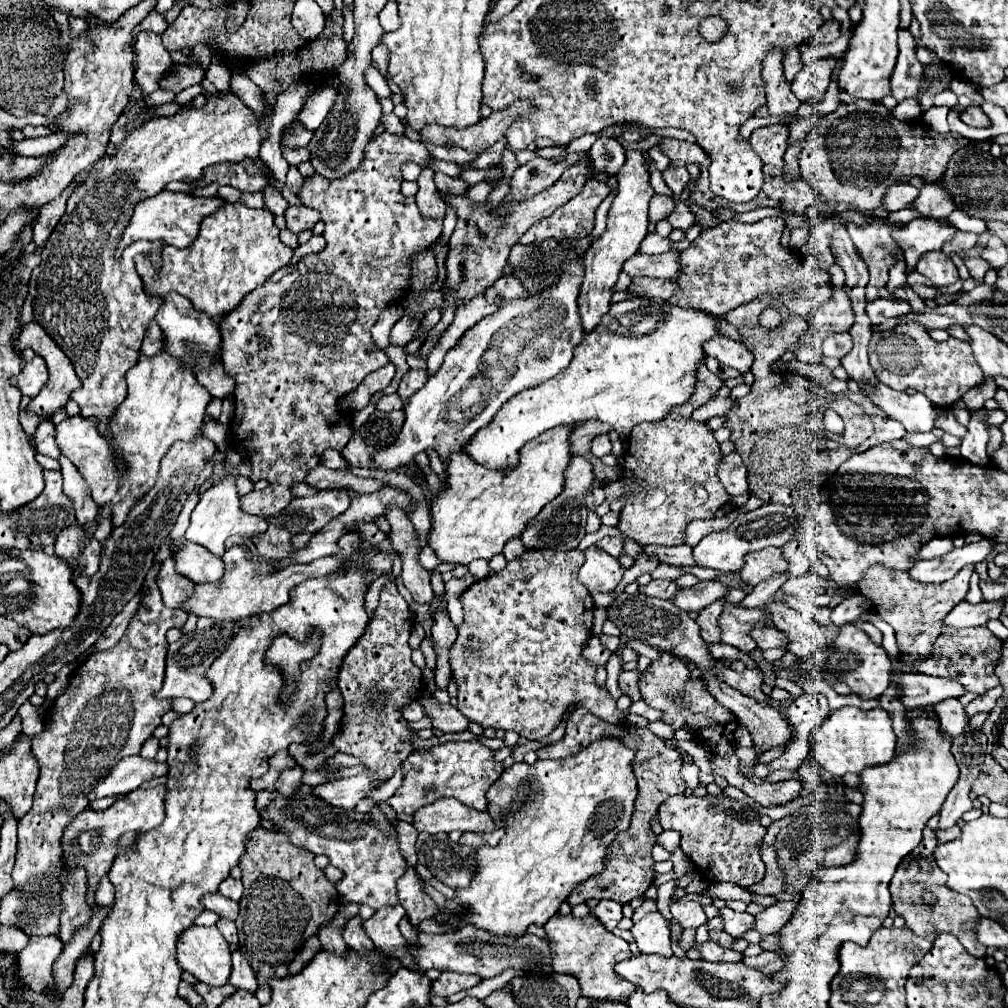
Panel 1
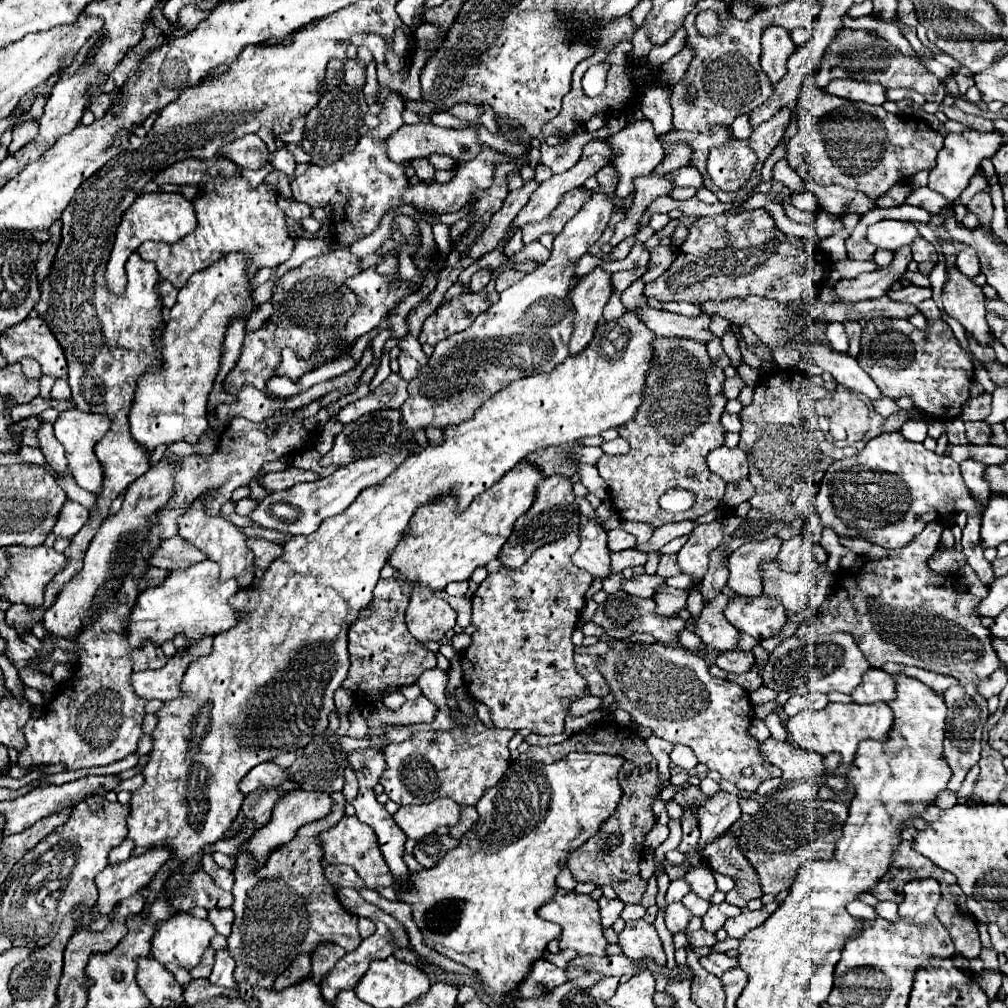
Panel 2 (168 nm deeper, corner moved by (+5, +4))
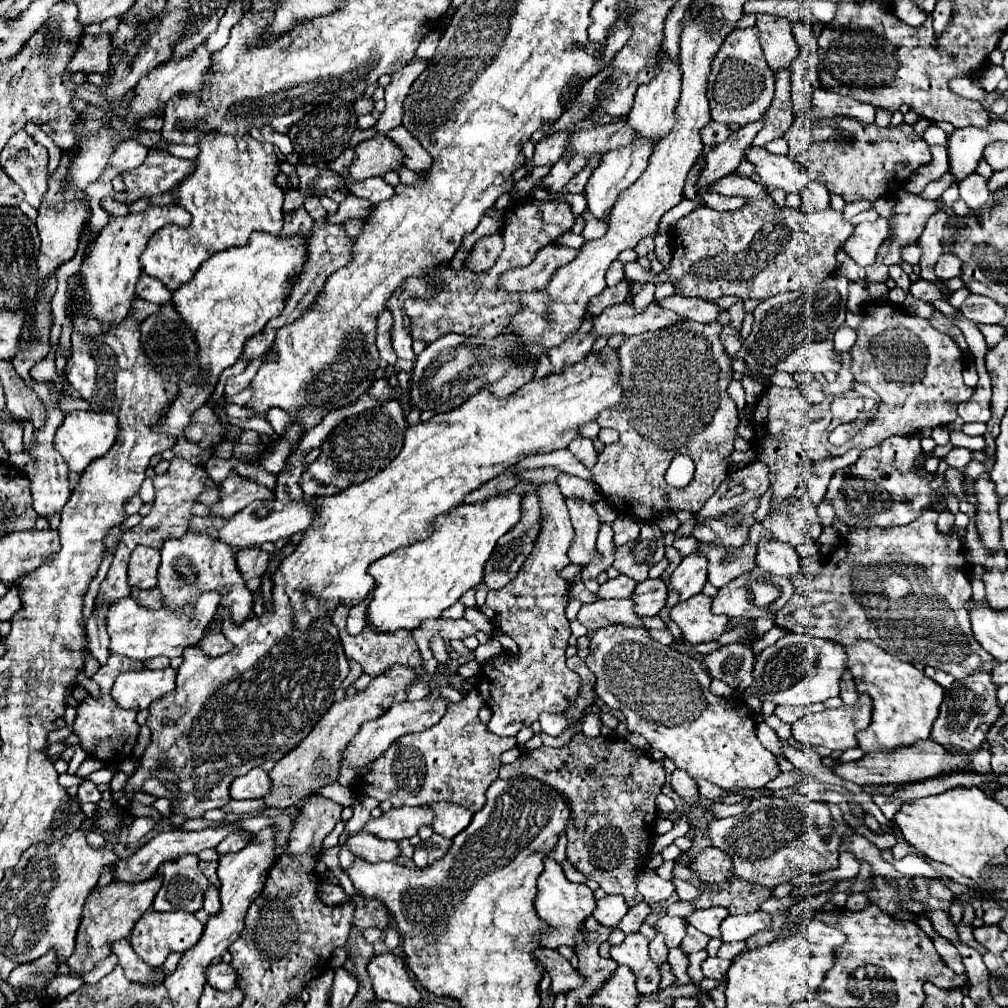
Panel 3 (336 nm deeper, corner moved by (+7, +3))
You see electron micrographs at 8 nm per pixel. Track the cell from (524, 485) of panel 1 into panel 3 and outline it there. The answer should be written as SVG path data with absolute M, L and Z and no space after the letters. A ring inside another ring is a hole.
M501 493L487 501L459 505L449 517L437 521L429 539L395 549L393 553L377 559L371 565L377 589L367 609L367 623L377 631L411 631L429 617L441 617L441 613L467 589L481 583L485 561L489 559L497 539L521 519L521 501L523 497L519 493Z

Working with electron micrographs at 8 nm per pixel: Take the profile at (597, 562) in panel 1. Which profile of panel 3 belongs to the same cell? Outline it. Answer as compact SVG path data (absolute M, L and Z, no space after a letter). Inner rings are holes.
M567 499L565 501L569 507L571 523L575 529L575 541L571 543L569 549L569 559L571 563L577 565L589 565L593 559L599 559L599 551L595 547L597 541L597 531L599 531L599 517L593 509L591 503L579 501L579 499Z

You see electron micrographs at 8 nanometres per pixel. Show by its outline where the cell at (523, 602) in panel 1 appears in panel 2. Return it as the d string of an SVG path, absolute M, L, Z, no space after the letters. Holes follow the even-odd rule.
M567 534L543 548L537 548L523 568L517 568L515 572L501 568L497 574L489 574L473 594L471 624L475 624L479 632L473 634L471 646L461 654L463 680L467 692L491 708L495 728L509 728L515 732L531 728L541 736L561 734L565 730L565 716L569 714L571 702L585 692L585 680L573 664L571 634L581 616L585 604L583 596L589 590L593 576L571 562L577 548L579 536Z

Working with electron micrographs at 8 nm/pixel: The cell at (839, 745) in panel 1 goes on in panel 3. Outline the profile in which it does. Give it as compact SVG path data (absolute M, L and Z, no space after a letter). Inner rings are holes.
M843 705L839 709L825 709L821 713L809 713L797 719L791 725L791 733L805 745L847 751L857 747L855 733L869 727L871 713L871 705Z

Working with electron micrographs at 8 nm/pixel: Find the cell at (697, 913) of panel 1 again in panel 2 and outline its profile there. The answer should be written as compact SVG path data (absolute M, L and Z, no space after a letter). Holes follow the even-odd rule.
M669 904L667 910L665 910L665 926L669 932L677 934L677 932L683 932L687 928L687 922L691 918L691 912L681 904Z

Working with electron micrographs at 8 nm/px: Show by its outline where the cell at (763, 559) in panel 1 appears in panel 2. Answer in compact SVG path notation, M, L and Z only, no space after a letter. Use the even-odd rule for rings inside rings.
M771 536L767 542L749 542L743 544L739 550L735 550L729 556L729 582L727 586L741 596L759 596L763 592L761 576L759 576L759 564L763 560L771 560L781 550L781 540L777 536Z

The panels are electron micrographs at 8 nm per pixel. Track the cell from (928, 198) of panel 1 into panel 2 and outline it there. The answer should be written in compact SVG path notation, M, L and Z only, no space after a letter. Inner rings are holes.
M993 130L993 132L963 132L963 134L947 134L943 150L939 152L937 166L929 172L929 188L947 196L949 200L959 198L959 194L967 188L971 176L979 170L979 164L983 158L993 156L999 146L1003 144L1003 134Z

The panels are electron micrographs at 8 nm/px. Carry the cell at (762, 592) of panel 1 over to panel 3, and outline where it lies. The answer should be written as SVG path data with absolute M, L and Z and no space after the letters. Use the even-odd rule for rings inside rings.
M809 497L779 505L763 519L763 527L767 527L777 541L793 547L815 541L821 535L817 507L809 501Z

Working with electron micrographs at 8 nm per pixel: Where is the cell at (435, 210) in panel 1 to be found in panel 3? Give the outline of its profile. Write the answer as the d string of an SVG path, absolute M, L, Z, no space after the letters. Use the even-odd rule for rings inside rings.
M403 125L389 131L387 137L391 141L395 141L403 153L405 153L405 167L415 171L415 173L425 173L425 169L429 169L429 165L433 165L429 153L425 153L425 149L421 149L421 143L413 137L413 133L409 133L409 129L405 129Z

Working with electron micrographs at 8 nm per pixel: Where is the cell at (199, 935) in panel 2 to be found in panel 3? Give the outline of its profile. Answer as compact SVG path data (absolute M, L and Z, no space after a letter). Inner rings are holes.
M149 909L133 927L131 933L131 947L135 949L135 953L151 967L161 967L165 963L165 957L171 951L177 953L185 953L187 949L195 947L197 941L203 935L203 923L187 911L169 911L169 913L159 913Z

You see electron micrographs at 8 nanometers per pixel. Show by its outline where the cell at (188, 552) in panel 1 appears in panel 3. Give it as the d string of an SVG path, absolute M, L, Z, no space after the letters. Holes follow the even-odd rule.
M137 545L129 559L129 585L139 589L151 589L157 585L159 551L153 547Z

